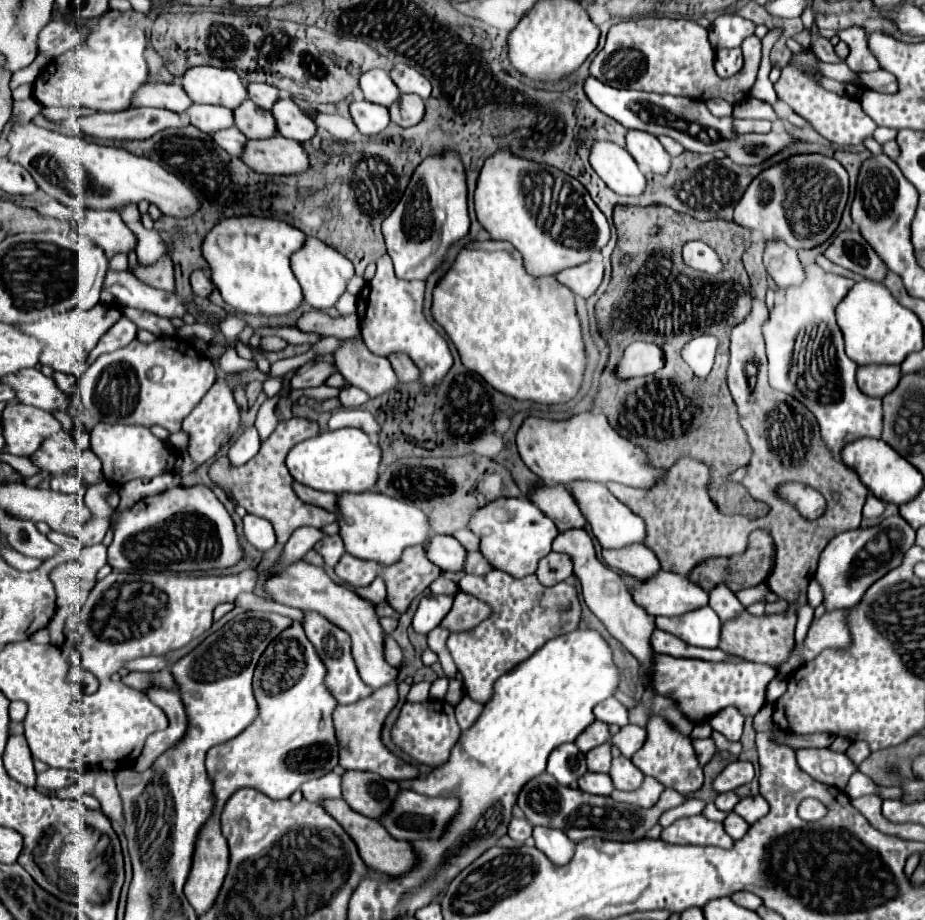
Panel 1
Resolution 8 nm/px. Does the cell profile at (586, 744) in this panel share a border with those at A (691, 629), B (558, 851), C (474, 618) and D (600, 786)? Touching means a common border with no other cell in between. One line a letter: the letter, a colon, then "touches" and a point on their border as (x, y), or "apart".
A: apart
B: apart
C: apart
D: apart

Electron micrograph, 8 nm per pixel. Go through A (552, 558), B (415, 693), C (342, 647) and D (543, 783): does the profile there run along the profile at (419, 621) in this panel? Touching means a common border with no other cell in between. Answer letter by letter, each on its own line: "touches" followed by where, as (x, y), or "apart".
A: apart
B: apart
C: apart
D: apart

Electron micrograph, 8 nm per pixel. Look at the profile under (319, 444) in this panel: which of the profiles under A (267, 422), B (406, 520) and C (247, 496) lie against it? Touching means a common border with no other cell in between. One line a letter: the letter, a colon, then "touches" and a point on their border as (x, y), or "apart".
A: apart
B: touches (355, 493)
C: touches (291, 449)

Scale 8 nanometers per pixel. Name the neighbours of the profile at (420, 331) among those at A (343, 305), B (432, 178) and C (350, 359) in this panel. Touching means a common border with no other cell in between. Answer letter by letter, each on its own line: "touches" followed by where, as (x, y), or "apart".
A: touches (357, 305)
B: touches (395, 273)
C: touches (372, 352)

